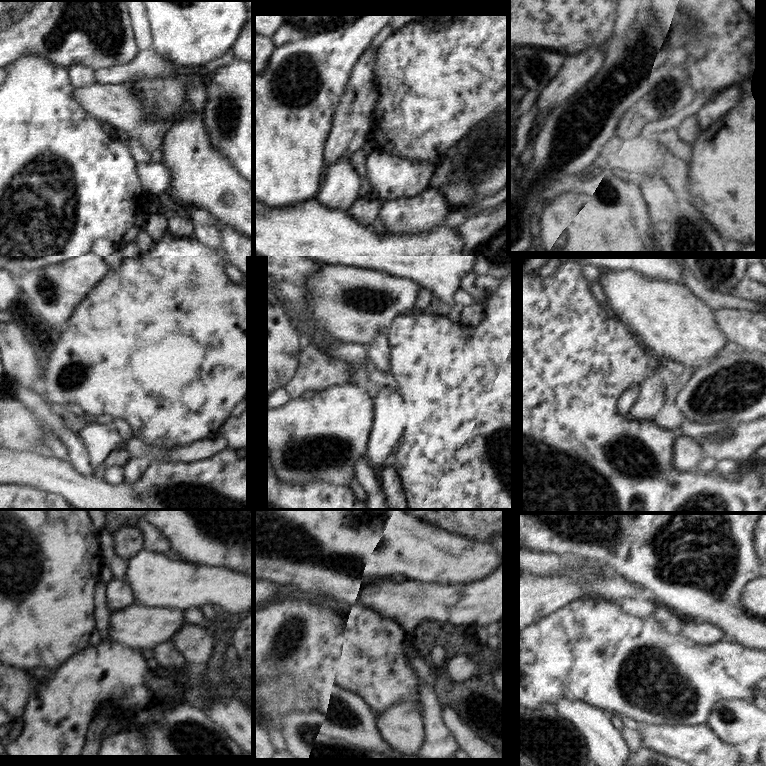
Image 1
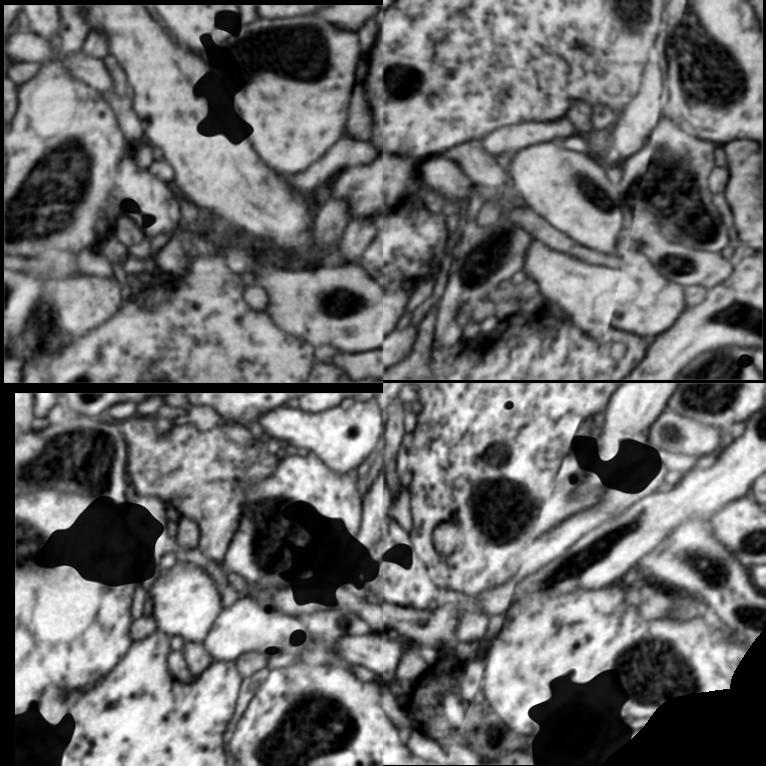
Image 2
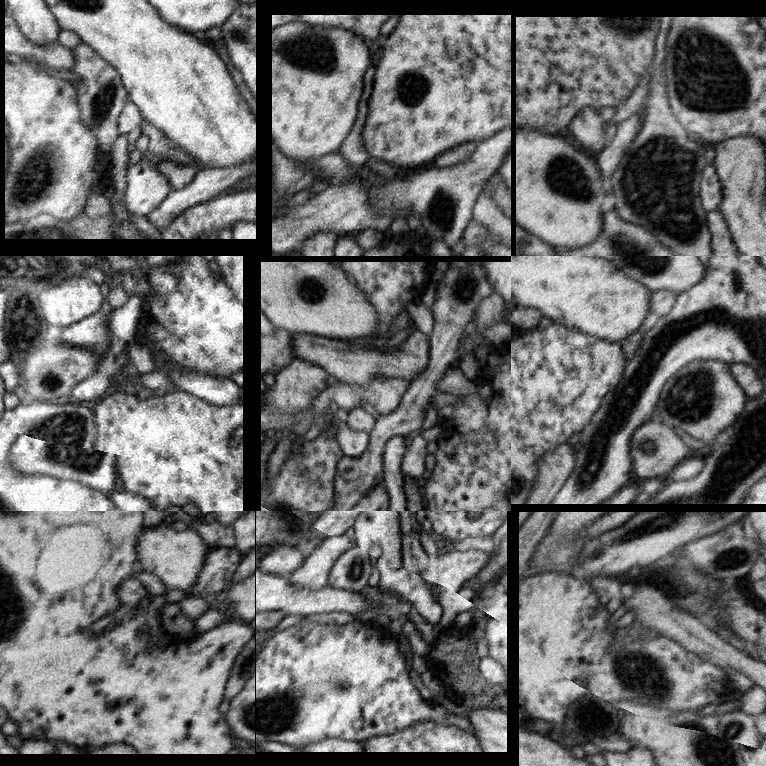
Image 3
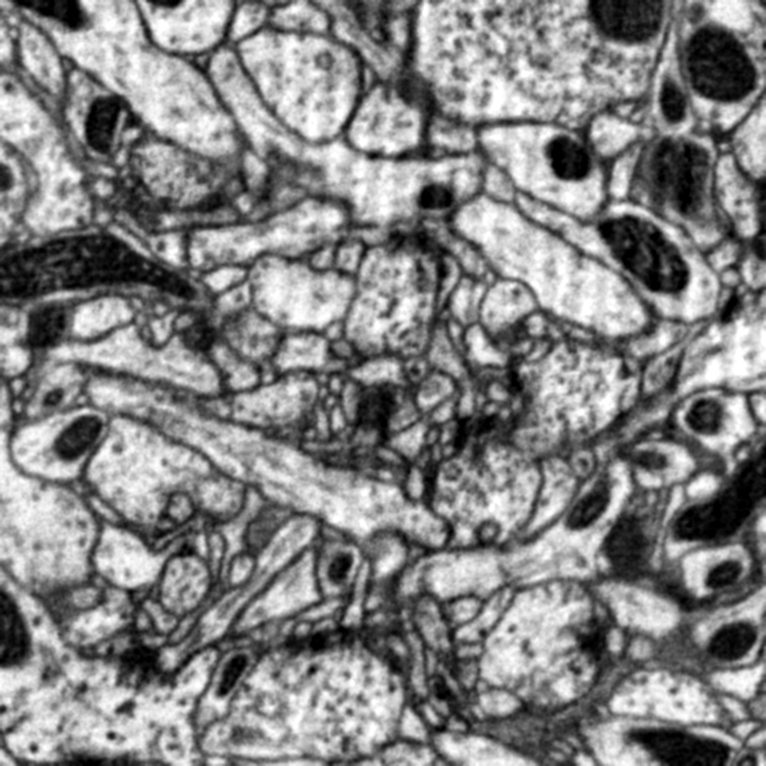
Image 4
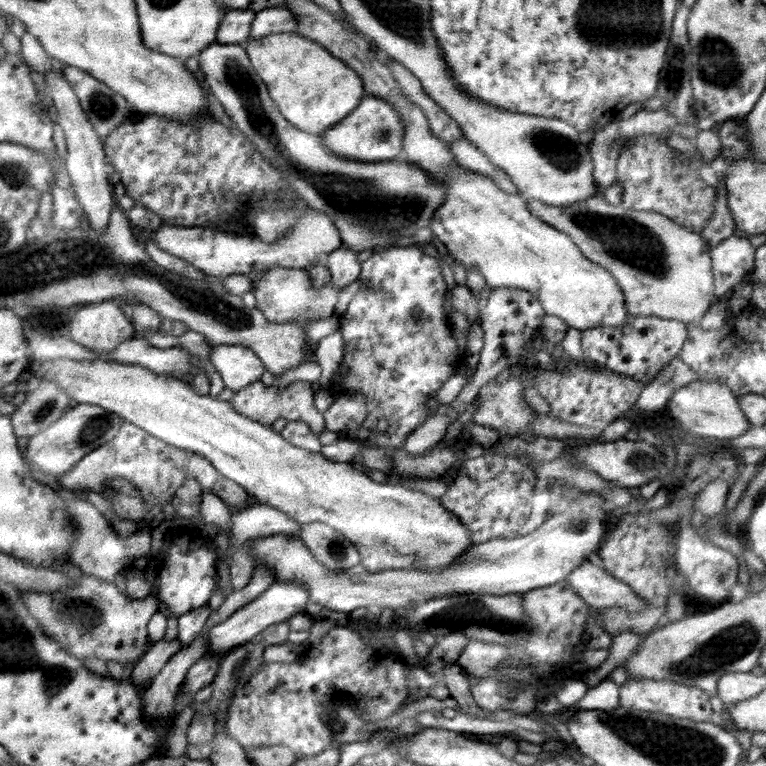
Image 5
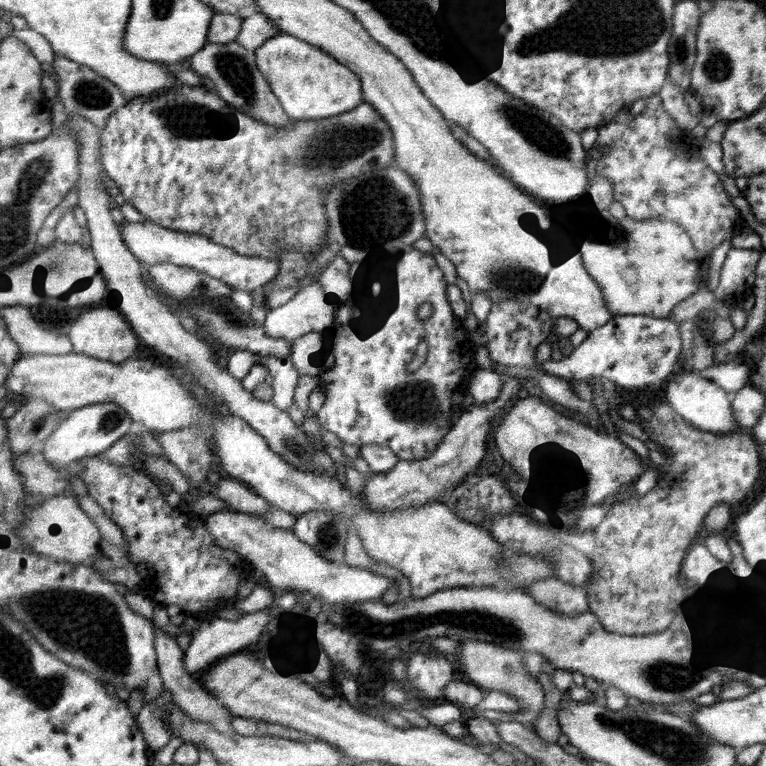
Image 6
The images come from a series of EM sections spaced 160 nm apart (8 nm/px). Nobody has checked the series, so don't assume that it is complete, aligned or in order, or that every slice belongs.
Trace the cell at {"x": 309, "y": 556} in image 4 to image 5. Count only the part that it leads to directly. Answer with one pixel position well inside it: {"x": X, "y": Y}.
{"x": 276, "y": 605}

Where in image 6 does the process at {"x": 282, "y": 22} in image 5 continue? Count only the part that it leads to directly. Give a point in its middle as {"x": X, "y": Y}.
{"x": 257, "y": 28}

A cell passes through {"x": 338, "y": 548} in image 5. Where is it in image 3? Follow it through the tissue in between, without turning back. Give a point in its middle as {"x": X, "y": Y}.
{"x": 353, "y": 571}

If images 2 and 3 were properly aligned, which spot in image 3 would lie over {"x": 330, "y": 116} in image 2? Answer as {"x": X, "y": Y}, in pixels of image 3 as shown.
{"x": 340, "y": 112}

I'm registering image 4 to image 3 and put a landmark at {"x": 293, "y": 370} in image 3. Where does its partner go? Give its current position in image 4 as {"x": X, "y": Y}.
{"x": 293, "y": 371}

